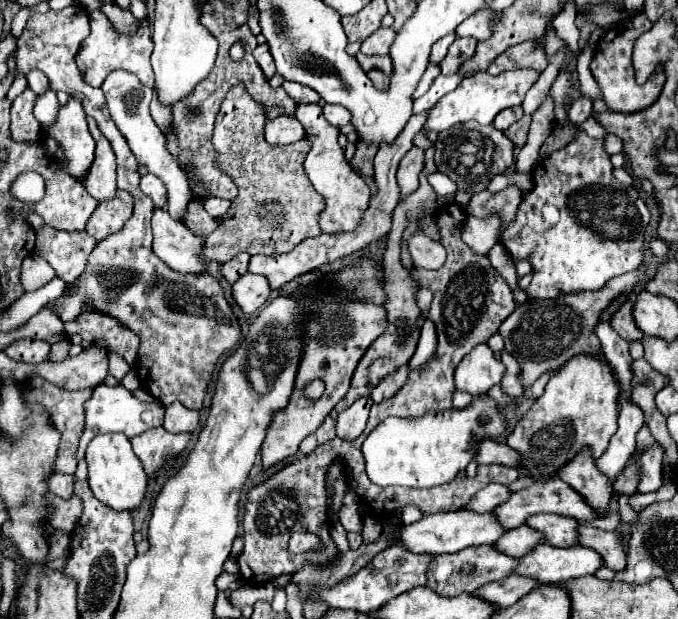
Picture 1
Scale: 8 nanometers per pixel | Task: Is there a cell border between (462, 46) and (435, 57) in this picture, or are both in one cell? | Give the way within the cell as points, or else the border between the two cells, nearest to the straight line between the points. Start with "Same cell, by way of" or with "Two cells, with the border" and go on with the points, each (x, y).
Two cells, with the border (439, 64), (447, 56), (447, 53), (449, 52), (449, 47), (451, 47), (453, 41), (457, 39), (457, 36)

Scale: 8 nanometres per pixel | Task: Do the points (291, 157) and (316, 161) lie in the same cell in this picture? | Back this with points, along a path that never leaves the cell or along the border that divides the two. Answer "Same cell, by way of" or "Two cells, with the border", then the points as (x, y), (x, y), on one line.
Two cells, with the border (304, 155), (305, 173), (313, 184), (315, 191), (324, 197), (324, 209), (319, 215), (318, 220), (322, 234)

